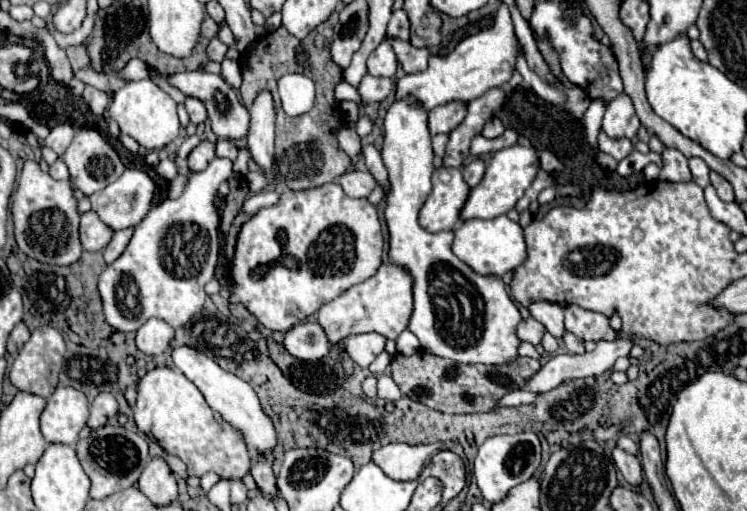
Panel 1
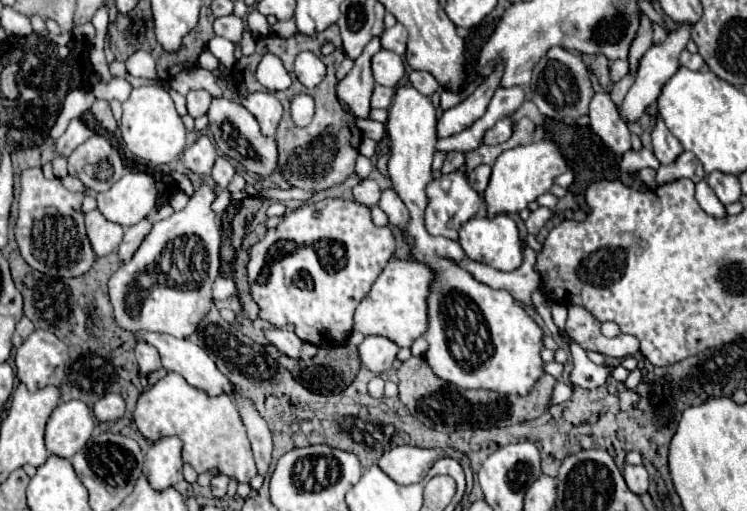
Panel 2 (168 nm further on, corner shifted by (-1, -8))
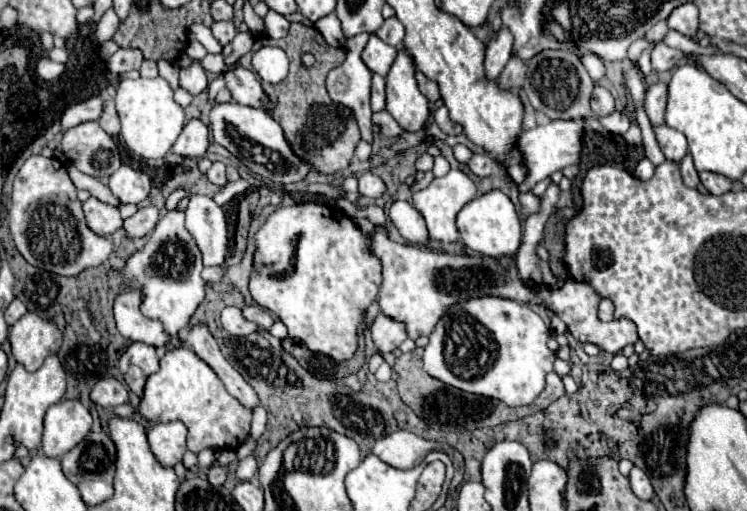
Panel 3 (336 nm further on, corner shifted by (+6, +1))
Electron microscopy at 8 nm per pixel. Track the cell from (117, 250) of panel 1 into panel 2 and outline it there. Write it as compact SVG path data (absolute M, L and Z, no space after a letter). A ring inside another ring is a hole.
M142 219L140 223L136 223L136 225L126 229L124 239L122 239L120 247L118 247L118 255L120 255L122 261L130 261L132 259L134 251L140 247L142 239L150 233L150 227L152 227L152 223L148 219Z

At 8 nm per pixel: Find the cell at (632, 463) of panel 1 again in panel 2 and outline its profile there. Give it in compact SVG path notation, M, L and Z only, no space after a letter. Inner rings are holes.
M626 465L626 469L624 469L624 479L626 479L626 483L628 483L628 487L630 487L632 493L642 495L642 493L648 491L650 481L648 481L648 473L646 473L646 469L644 469L642 465L638 465L638 467Z

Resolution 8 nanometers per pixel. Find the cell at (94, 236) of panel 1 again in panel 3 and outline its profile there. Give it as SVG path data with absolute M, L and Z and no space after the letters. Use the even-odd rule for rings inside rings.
M93 196L87 202L83 202L83 212L85 212L87 226L99 236L111 236L115 230L119 230L123 226L119 208L99 202Z

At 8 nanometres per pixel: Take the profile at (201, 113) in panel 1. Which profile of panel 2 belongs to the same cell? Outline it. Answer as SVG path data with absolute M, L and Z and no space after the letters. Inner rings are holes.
M196 89L196 91L188 91L186 101L188 101L188 113L192 117L200 117L208 111L212 95L206 89Z

